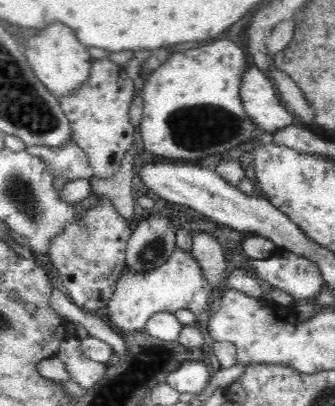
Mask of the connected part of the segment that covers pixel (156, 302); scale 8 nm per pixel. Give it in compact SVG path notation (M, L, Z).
M177 247L165 264L153 270L137 272L125 266L116 282L115 292L103 308L103 317L107 317L110 324L117 326L121 332L133 334L138 330L143 331L146 322L161 311L174 313L181 309L189 309L195 314L203 312L211 302L209 296L213 288L199 265L191 251L183 251Z

